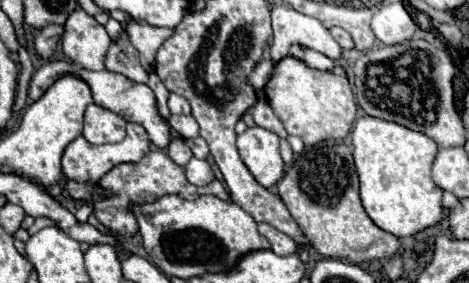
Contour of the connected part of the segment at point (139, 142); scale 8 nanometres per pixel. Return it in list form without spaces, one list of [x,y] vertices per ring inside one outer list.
[[[128,123],[128,133],[124,141],[114,145],[90,145],[84,137],[76,137],[64,151],[62,157],[62,171],[66,179],[78,181],[78,183],[96,183],[104,173],[108,173],[118,163],[136,163],[150,151],[150,139],[138,123]]]

